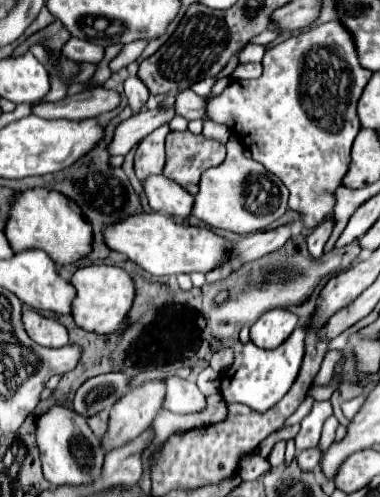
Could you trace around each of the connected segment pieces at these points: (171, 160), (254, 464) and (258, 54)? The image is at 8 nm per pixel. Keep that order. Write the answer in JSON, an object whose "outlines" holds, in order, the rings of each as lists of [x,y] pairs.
{"outlines":[[[[171,131],[165,141],[167,163],[163,175],[179,183],[191,195],[199,191],[199,177],[205,169],[219,165],[225,159],[225,147],[191,131]]],[[[251,453],[251,455],[245,455],[239,461],[239,471],[237,473],[243,481],[255,481],[263,473],[267,473],[269,469],[271,469],[271,465],[265,457],[261,457],[259,453]]],[[[247,45],[237,53],[237,57],[239,57],[239,63],[261,61],[263,59],[263,45]]]]}

